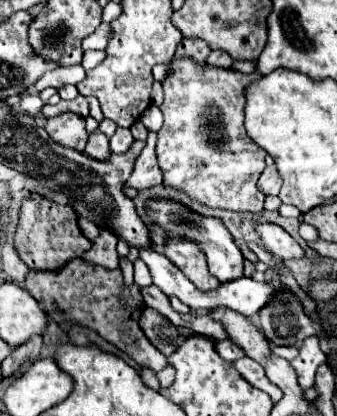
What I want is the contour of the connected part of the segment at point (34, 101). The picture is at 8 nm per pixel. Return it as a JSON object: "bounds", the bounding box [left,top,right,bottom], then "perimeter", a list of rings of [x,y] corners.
{"bounds":[20,91,46,121],"perimeter":[[[24,91],[24,93],[20,95],[20,99],[22,99],[22,103],[20,103],[22,109],[28,109],[30,115],[34,115],[34,117],[46,121],[46,115],[42,115],[42,105],[44,105],[44,103],[40,101],[38,95],[30,95],[28,91]]]}

